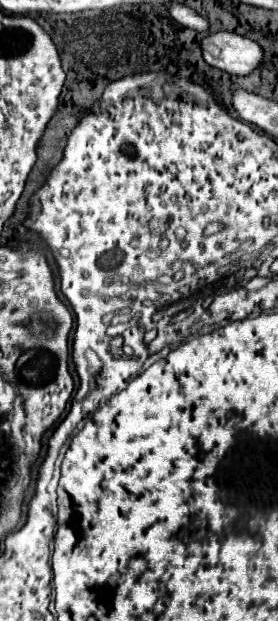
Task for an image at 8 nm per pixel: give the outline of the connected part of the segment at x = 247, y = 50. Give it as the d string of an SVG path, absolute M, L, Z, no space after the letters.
M234 31L208 33L200 45L204 61L230 75L250 75L262 61L262 47Z

